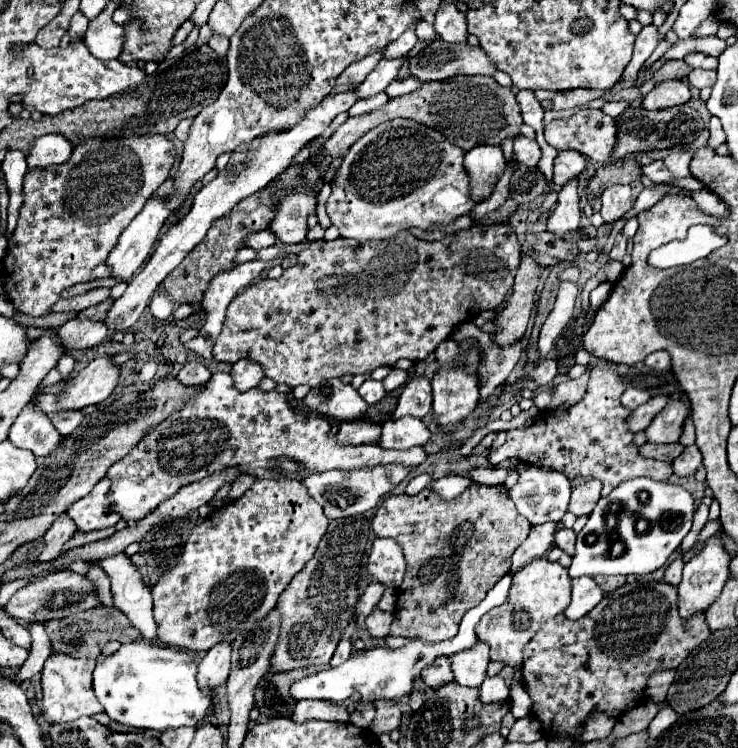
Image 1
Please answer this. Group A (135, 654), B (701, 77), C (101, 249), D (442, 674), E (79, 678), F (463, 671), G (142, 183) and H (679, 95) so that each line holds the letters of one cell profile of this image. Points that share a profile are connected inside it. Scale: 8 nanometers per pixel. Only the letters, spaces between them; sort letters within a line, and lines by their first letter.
A
B
C G
D
E
F
H

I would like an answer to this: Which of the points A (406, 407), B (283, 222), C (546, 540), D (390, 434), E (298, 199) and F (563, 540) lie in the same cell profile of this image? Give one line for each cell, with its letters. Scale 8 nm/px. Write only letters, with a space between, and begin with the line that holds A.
A
B E
C
D
F

